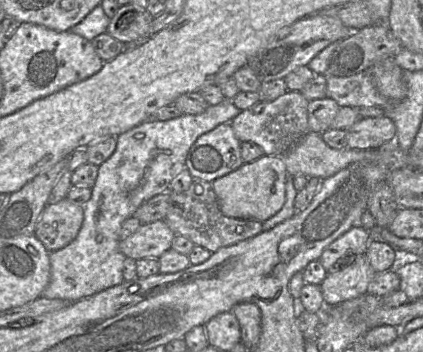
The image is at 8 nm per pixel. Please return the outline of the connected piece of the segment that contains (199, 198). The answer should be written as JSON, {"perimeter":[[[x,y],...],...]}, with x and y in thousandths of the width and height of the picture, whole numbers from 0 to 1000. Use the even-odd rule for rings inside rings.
{"perimeter":[[[456,509],[454,523],[437,543],[404,543],[402,585],[385,625],[414,668],[437,670],[461,696],[478,699],[499,719],[511,716],[518,705],[600,673],[622,656],[622,631],[530,611],[518,591],[501,520],[478,509]]]}

